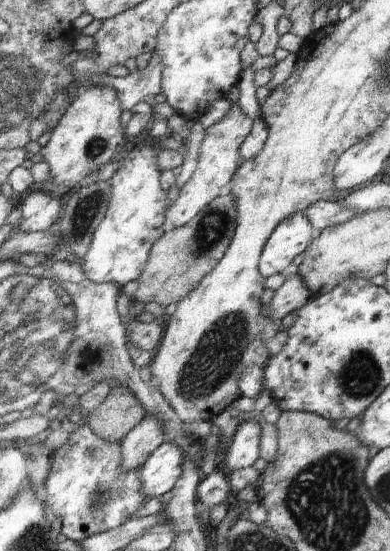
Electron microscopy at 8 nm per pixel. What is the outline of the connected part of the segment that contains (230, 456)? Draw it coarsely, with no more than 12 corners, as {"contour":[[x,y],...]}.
{"contour":[[259,418],[238,425],[224,457],[227,474],[261,457]]}

